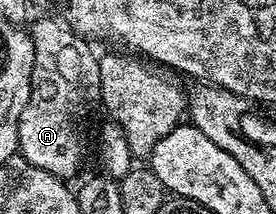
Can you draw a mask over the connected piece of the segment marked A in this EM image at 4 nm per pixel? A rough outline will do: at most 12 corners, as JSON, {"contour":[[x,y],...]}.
{"contour":[[31,21],[19,155],[69,178],[100,100],[93,45]]}

